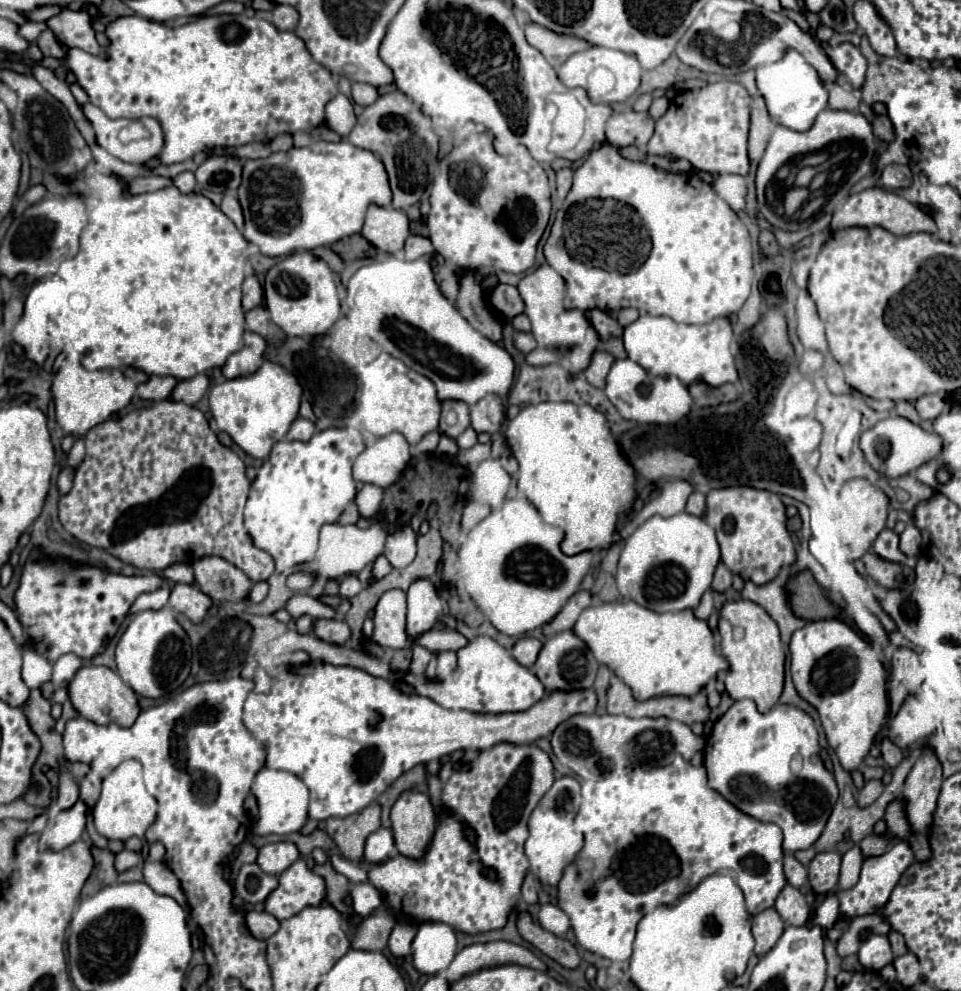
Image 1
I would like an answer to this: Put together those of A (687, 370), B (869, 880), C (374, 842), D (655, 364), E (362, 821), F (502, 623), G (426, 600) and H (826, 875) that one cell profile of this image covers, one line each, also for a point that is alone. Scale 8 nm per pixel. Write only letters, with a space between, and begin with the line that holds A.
A D
B
C
E
F
G
H

